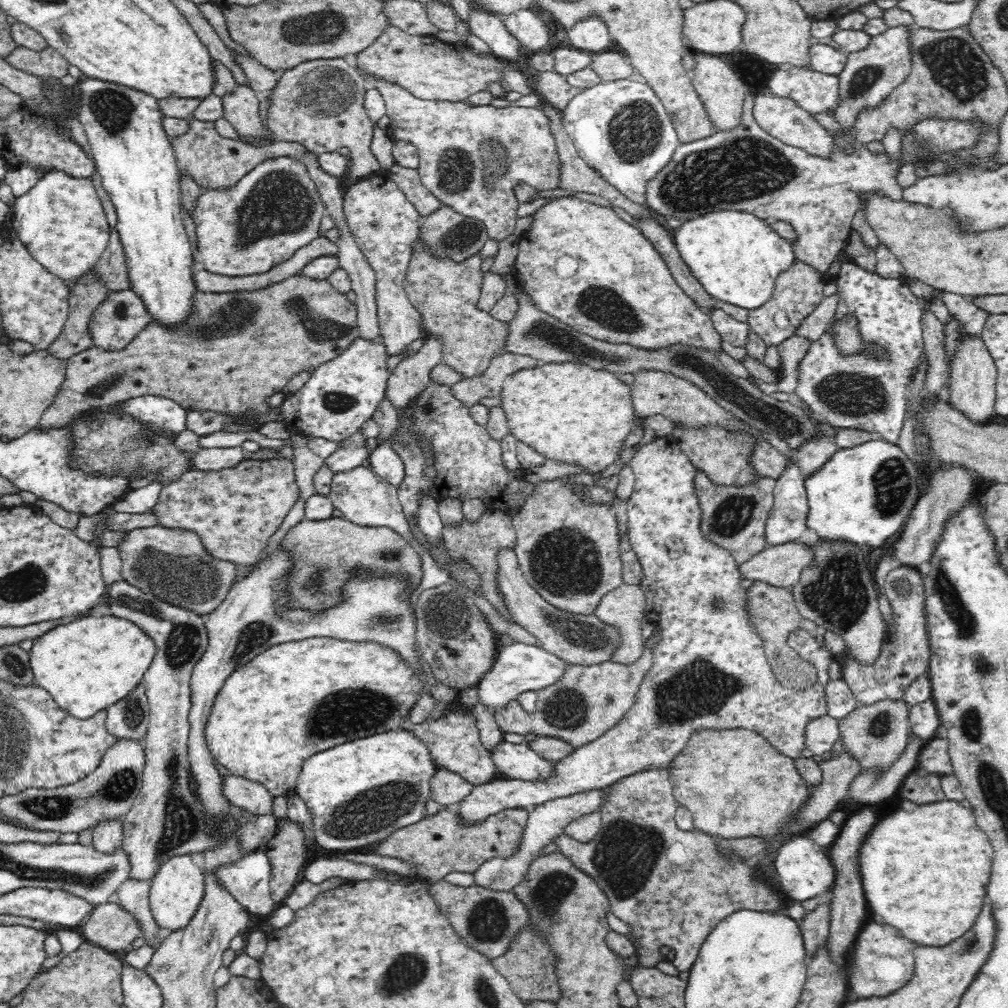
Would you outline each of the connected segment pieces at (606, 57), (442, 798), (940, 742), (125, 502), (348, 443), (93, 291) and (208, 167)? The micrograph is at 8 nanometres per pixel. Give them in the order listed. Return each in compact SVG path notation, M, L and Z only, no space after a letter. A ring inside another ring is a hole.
M606 50L601 53L592 53L590 57L592 57L592 60L589 67L596 72L602 82L633 77L632 65L626 64L622 52Z
M438 768L431 780L431 798L440 805L456 807L474 787L458 773Z
M935 737L926 741L918 754L918 769L939 776L953 774L947 739Z
M150 483L143 488L130 490L112 506L117 512L128 514L150 513L156 508L154 505L157 503L162 489L160 483Z
M362 428L349 438L338 444L337 450L325 462L334 473L347 472L361 466L369 460L368 436L362 433Z
M84 277L81 283L78 283L72 290L70 290L68 298L68 318L66 324L63 326L62 332L58 334L58 338L46 348L48 354L54 358L68 360L71 356L82 352L83 350L92 348L92 337L88 333L87 323L90 320L90 314L96 310L96 306L106 298L106 294L111 292L106 285L102 285L96 277Z
M194 118L188 120L184 134L169 136L169 141L177 158L180 178L190 177L190 180L200 187L201 193L210 189L226 191L256 165L275 157L301 158L307 150L300 143L284 141L276 141L265 147L252 146L245 141L222 137L214 129L214 122Z

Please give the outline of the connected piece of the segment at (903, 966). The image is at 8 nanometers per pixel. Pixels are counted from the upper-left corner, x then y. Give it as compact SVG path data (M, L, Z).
M866 922L853 944L850 970L850 998L856 996L886 996L902 988L914 975L916 944L902 938L898 930L886 924Z

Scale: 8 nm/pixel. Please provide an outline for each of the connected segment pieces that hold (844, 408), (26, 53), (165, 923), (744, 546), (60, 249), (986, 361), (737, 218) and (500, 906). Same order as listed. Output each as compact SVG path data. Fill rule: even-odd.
M852 260L843 261L836 281L838 301L832 320L837 323L854 317L864 348L854 354L843 354L835 342L835 336L826 329L819 339L811 342L806 356L799 364L795 393L815 414L834 428L876 432L882 435L884 441L897 443L906 418L906 388L909 383L912 384L924 360L922 315L931 311L930 300L914 296L906 278L884 278Z
M17 46L6 59L14 68L38 75L44 79L61 79L68 74L69 61L50 46L42 50L30 50L25 46Z
M190 855L173 856L165 862L150 882L149 905L157 926L165 933L186 928L198 912L205 893L205 874Z
M702 471L696 474L695 487L702 507L702 534L705 534L710 542L725 548L738 565L748 562L747 560L767 547L764 526L774 503L775 482L774 478L757 474L757 478L752 482L740 486L728 486L712 482Z
M62 171L44 172L26 194L15 198L12 226L34 260L63 280L74 280L76 276L92 268L106 250L114 230L106 219L91 177L74 178Z
M978 337L961 339L954 358L949 366L949 399L948 403L960 411L970 421L982 425L993 422L995 414L995 384L997 383L997 370L994 359L986 349L984 341Z
M735 210L682 222L673 239L682 260L712 298L748 310L771 299L776 277L796 260L789 240L781 238L769 221Z
M444 879L431 884L429 891L466 945L491 959L504 956L529 924L526 907L512 891L495 891L476 884L464 887Z

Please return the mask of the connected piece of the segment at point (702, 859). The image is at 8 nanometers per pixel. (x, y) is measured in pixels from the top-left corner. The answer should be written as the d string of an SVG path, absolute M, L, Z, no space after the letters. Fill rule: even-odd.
M648 769L636 774L620 779L613 785L607 787L607 794L609 797L607 801L601 806L599 812L601 813L601 827L598 834L590 842L580 842L572 837L568 837L565 832L562 832L560 836L556 836L552 843L555 843L558 851L570 859L572 865L576 866L582 872L590 875L601 887L606 897L608 897L608 904L610 910L614 915L622 919L630 929L631 936L628 937L633 946L635 947L635 957L638 965L646 968L657 968L660 961L664 960L664 957L660 954L661 947L668 947L676 952L676 957L672 961L671 965L674 965L674 969L678 969L679 973L687 972L692 968L696 957L698 957L700 946L704 943L708 932L720 922L724 920L730 914L739 912L740 910L754 910L765 911L771 914L786 913L784 910L784 904L782 904L782 894L776 894L772 887L768 888L765 879L760 877L758 869L756 869L756 862L754 860L746 860L746 858L740 858L737 854L725 854L719 846L719 842L722 840L714 834L708 834L701 830L682 830L675 821L675 810L678 804L677 799L673 795L673 786L669 779L669 771L667 769Z

